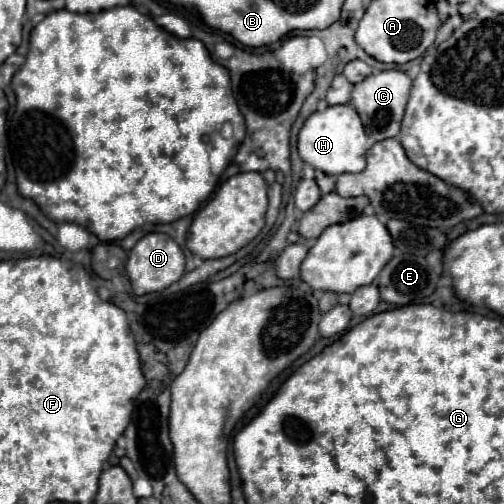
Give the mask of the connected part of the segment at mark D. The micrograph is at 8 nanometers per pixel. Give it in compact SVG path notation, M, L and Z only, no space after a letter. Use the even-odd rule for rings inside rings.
M158 232L146 234L130 250L128 260L126 260L126 274L130 278L130 284L132 284L132 290L134 290L136 296L164 290L164 288L168 288L170 284L174 284L176 280L182 278L182 274L184 274L184 254L182 254L180 246L170 236L158 234Z

